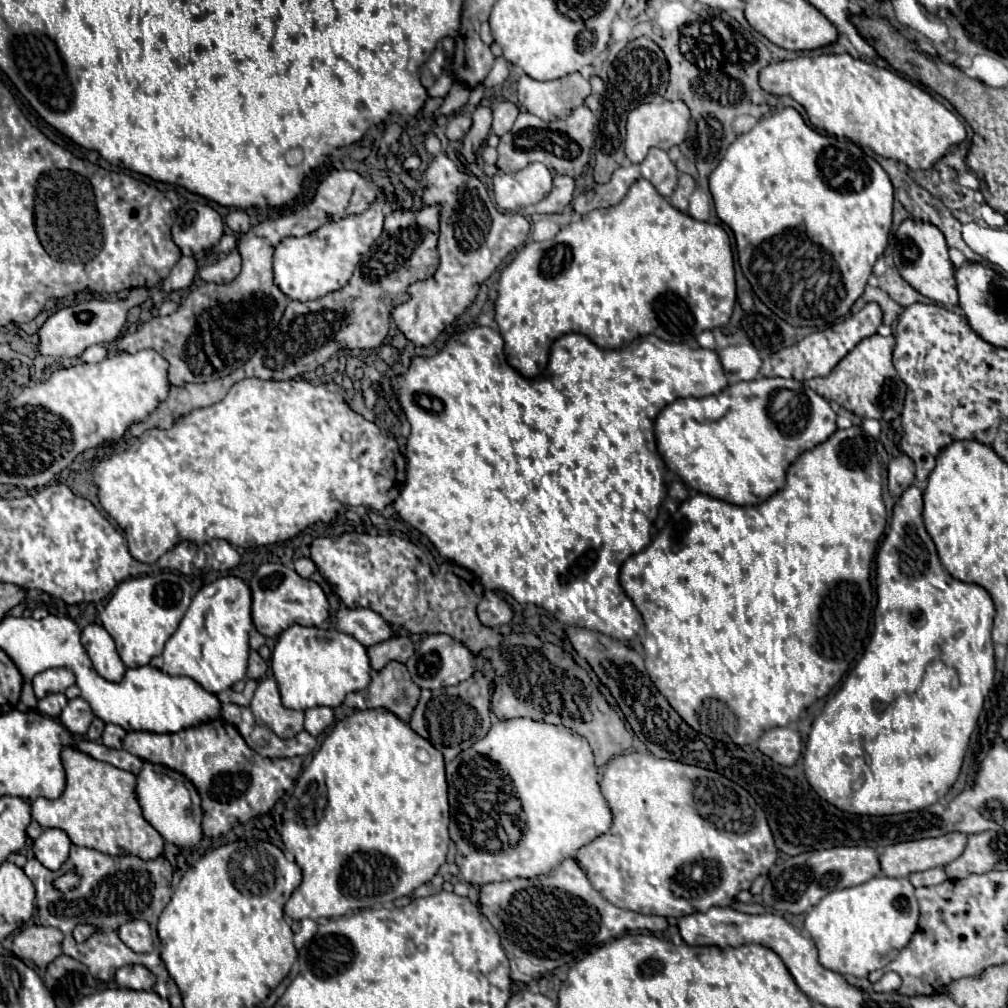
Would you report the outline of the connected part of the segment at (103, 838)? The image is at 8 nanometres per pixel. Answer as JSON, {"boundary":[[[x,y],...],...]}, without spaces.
{"boundary":[[[66,747],[62,751],[62,761],[66,767],[66,789],[64,793],[50,801],[50,799],[34,799],[32,801],[32,817],[46,829],[46,827],[56,827],[62,829],[70,841],[78,847],[90,847],[100,853],[106,853],[110,857],[122,857],[122,855],[134,855],[144,861],[156,859],[164,851],[164,839],[162,835],[144,819],[142,809],[138,805],[136,797],[136,777],[128,771],[122,771],[110,763],[96,761],[88,757],[86,753],[80,753],[76,749]]]}

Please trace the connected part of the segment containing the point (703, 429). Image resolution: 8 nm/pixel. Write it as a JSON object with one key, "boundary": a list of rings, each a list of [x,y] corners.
{"boundary":[[[762,377],[748,383],[732,383],[718,395],[700,399],[678,399],[662,409],[662,413],[654,421],[654,427],[662,459],[676,475],[682,477],[688,487],[696,489],[698,493],[706,493],[726,503],[744,507],[760,505],[786,485],[786,469],[806,449],[814,449],[814,445],[820,445],[836,431],[836,413],[824,397],[820,397],[816,391],[802,385],[800,381]]]}

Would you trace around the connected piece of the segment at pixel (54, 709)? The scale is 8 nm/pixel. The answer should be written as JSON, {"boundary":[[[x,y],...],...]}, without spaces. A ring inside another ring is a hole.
{"boundary":[[[52,693],[38,701],[38,711],[48,717],[58,717],[60,711],[66,707],[66,703],[68,703],[68,699],[64,693]]]}

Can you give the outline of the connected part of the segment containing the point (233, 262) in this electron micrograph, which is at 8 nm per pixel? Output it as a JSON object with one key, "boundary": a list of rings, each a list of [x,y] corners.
{"boundary":[[[230,251],[230,255],[214,265],[208,267],[200,267],[200,277],[208,283],[216,283],[216,285],[226,285],[230,281],[234,281],[240,273],[240,255],[238,251]]]}

